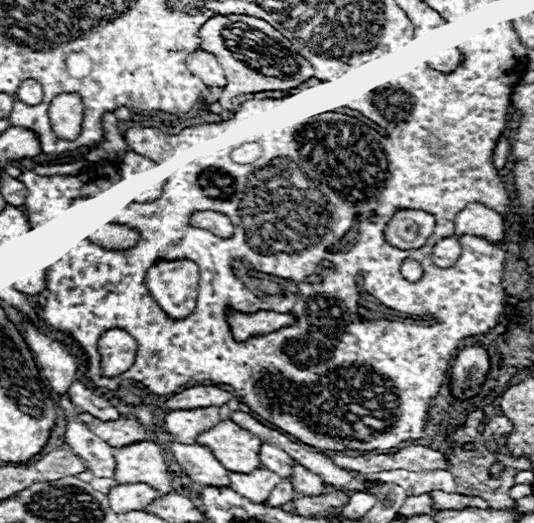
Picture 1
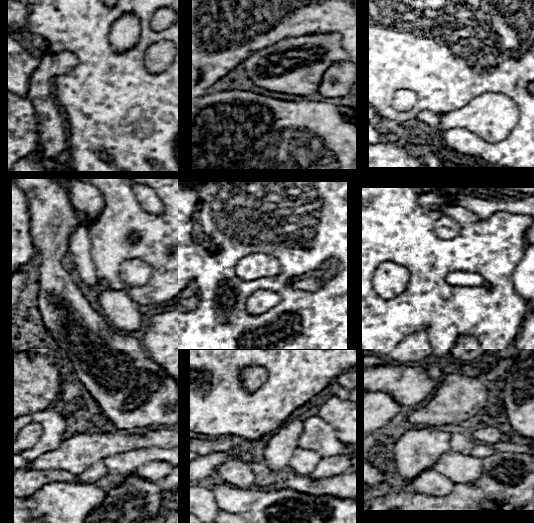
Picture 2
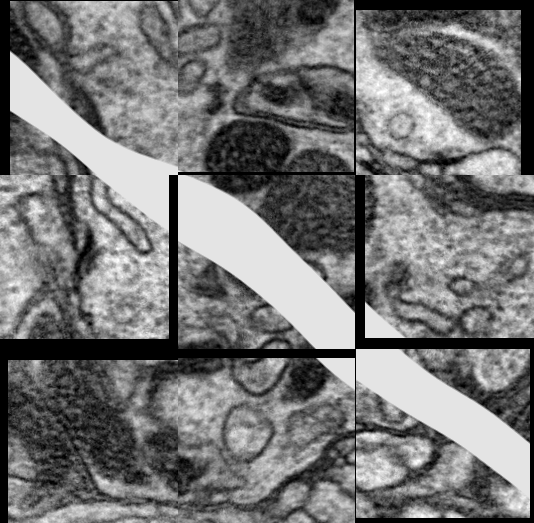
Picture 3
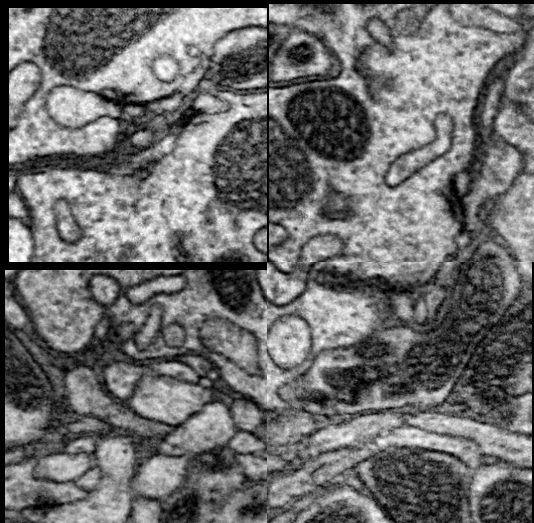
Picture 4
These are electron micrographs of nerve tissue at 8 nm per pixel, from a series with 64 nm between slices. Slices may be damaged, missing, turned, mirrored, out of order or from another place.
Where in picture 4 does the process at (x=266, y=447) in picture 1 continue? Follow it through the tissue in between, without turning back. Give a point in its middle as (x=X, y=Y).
(x=212, y=427)

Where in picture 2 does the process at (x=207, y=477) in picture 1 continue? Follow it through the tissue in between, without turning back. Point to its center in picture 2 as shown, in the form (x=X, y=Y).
(x=329, y=467)

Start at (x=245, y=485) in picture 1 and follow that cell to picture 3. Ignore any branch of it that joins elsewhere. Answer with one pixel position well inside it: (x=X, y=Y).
(x=297, y=521)

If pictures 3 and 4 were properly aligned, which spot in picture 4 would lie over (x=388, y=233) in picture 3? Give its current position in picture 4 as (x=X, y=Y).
(x=197, y=203)

